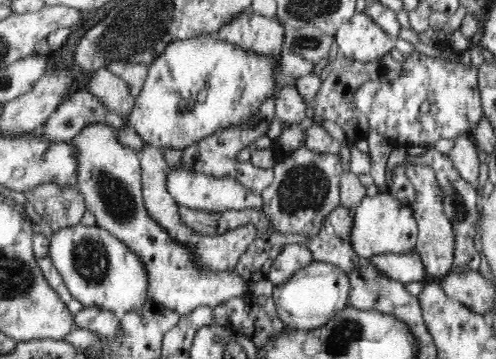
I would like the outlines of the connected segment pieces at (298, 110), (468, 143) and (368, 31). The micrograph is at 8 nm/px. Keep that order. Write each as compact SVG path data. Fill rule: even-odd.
M288 84L280 89L275 97L275 116L282 124L300 123L308 113L308 104L294 84Z
M460 135L455 140L453 149L449 152L449 157L460 176L475 186L478 182L480 161L478 160L477 146L469 139L469 136Z
M365 13L354 14L337 31L335 39L340 51L362 62L384 58L396 42L396 38L384 32Z

